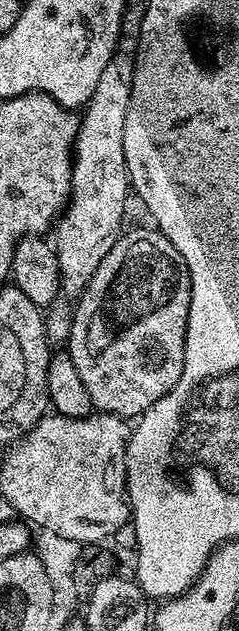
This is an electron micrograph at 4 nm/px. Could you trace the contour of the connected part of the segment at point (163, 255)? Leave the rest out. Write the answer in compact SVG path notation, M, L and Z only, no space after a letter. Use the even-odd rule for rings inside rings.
M152 227L121 232L75 302L76 309L71 310L72 326L66 351L72 356L74 367L78 367L78 376L86 386L86 395L90 395L93 410L136 419L178 383L186 355L191 294L186 263L170 239Z

